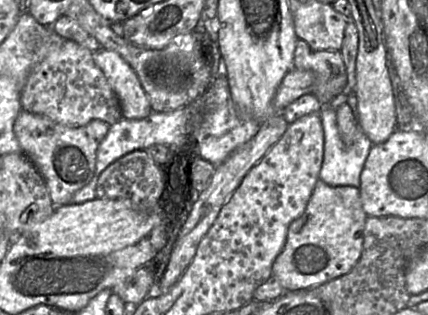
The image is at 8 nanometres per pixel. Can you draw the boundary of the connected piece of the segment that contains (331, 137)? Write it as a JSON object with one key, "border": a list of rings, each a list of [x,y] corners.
{"border":[[[323,106],[324,153],[319,178],[330,186],[360,187],[361,172],[373,144],[358,124],[356,139],[347,146],[341,139],[336,112]]]}

